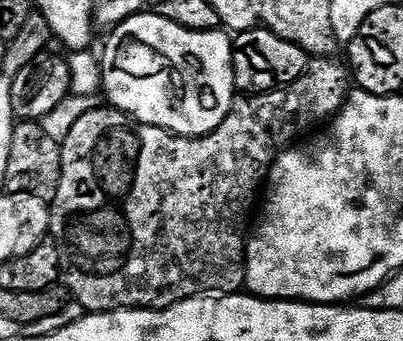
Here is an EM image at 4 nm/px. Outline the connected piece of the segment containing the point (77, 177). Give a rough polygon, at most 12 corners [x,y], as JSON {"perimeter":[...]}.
{"perimeter":[[314,57],[210,135],[109,105],[62,141],[87,312],[246,286],[275,159],[352,71]]}

